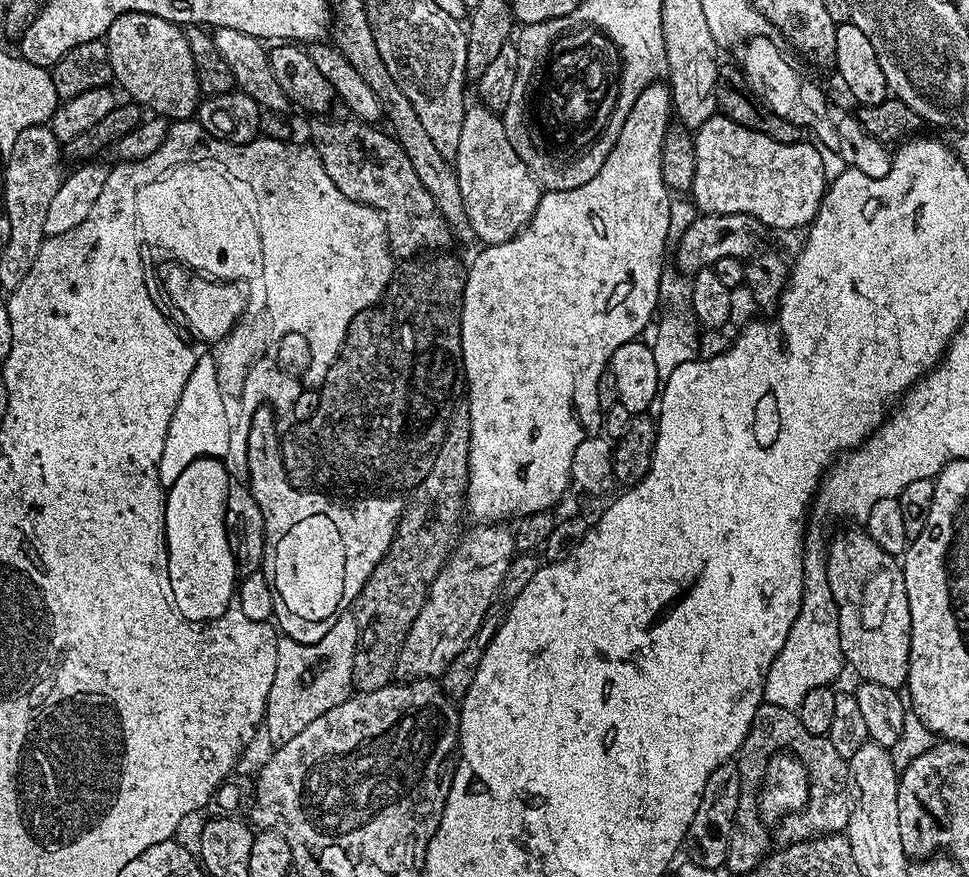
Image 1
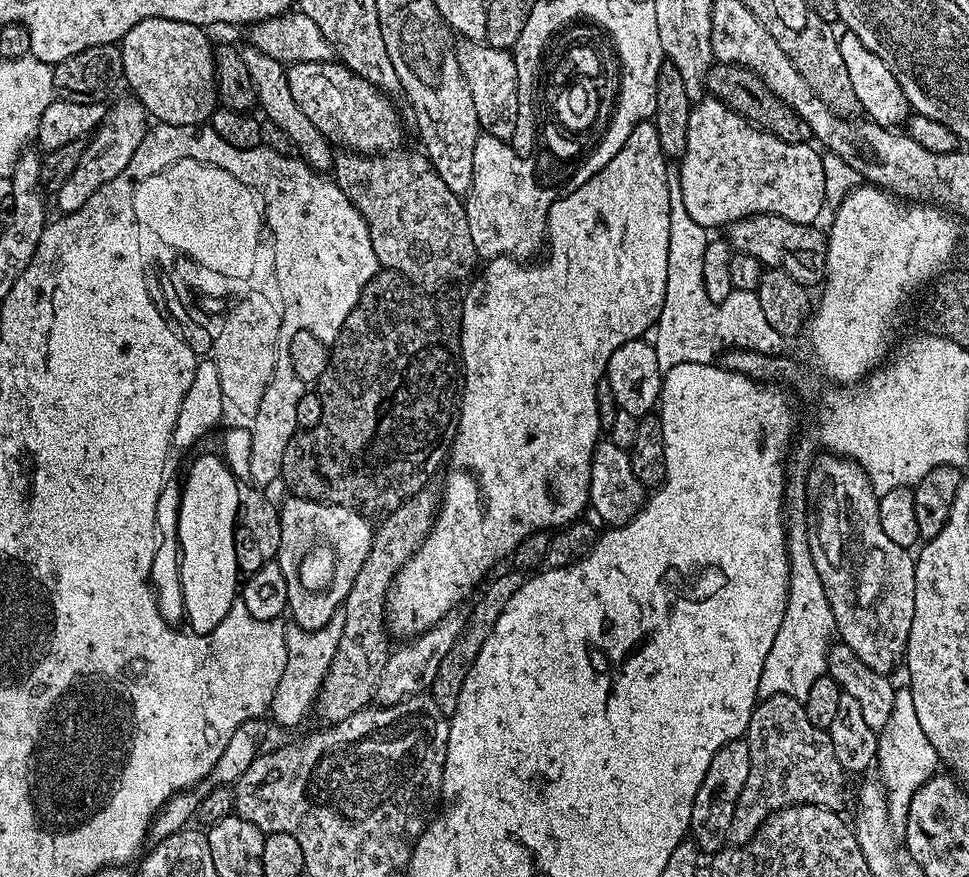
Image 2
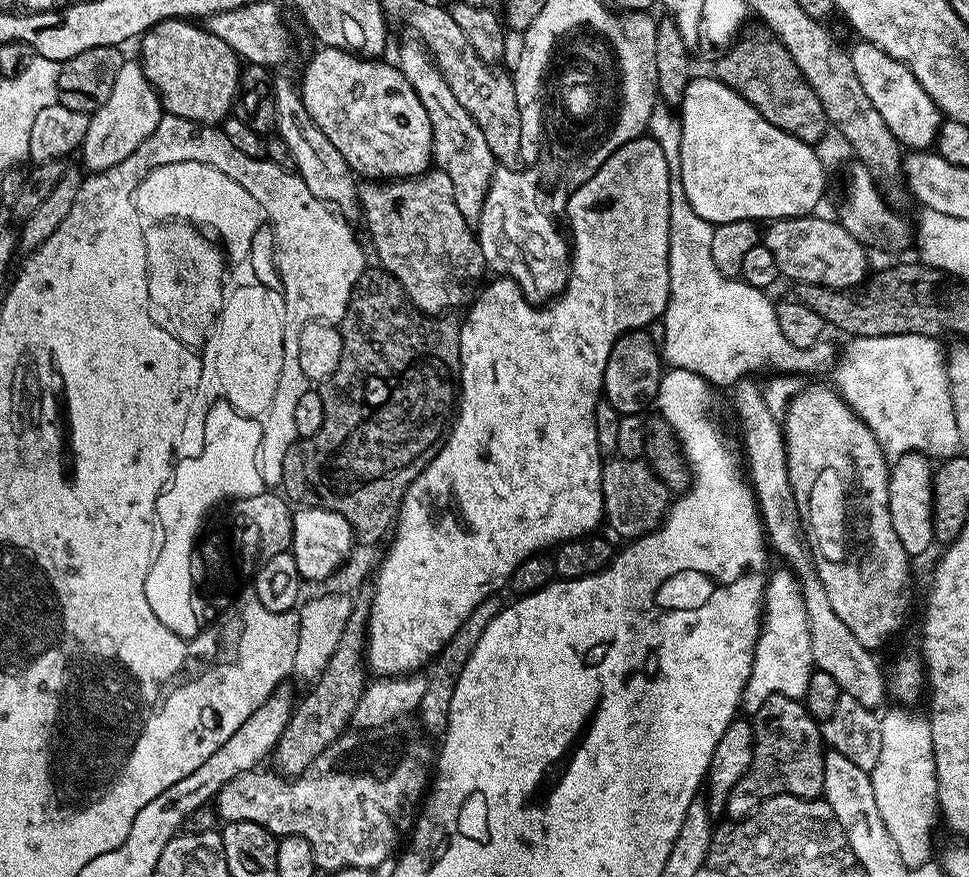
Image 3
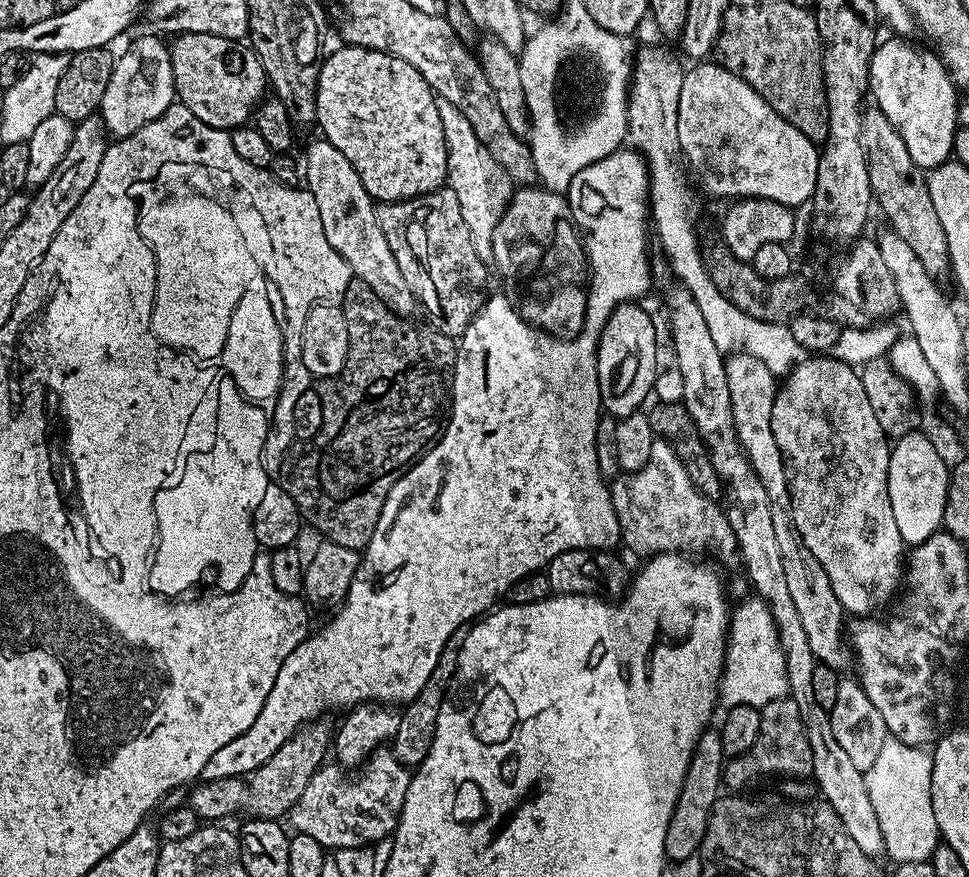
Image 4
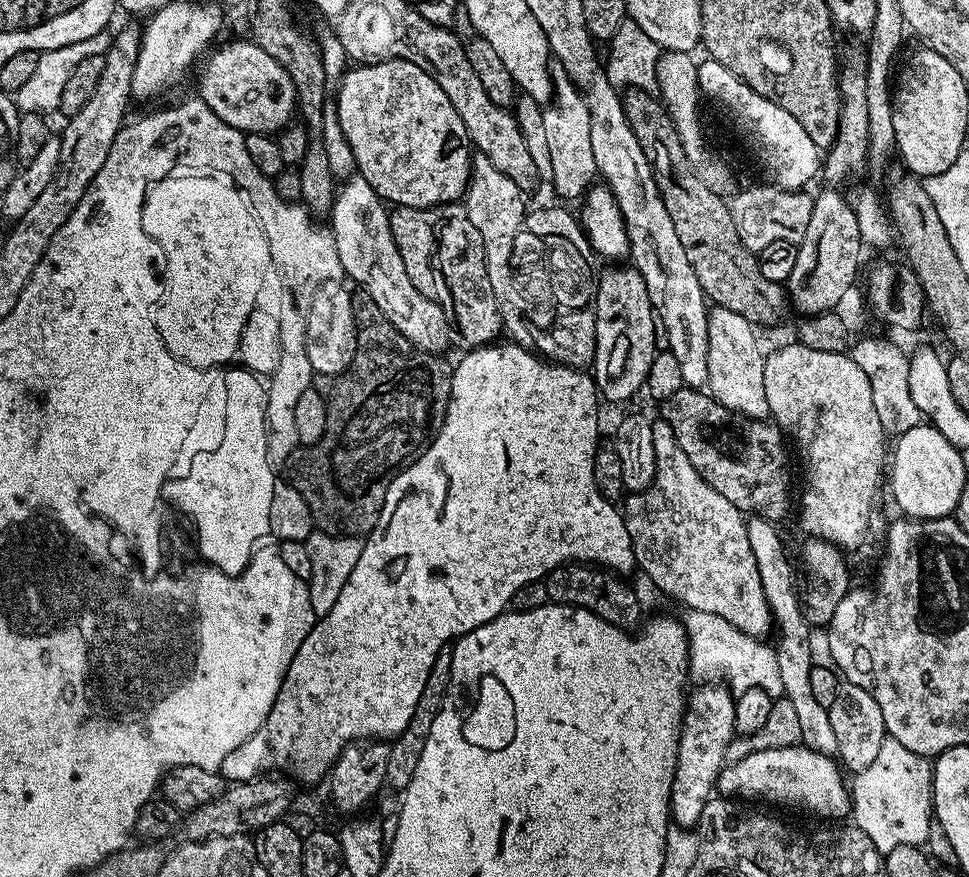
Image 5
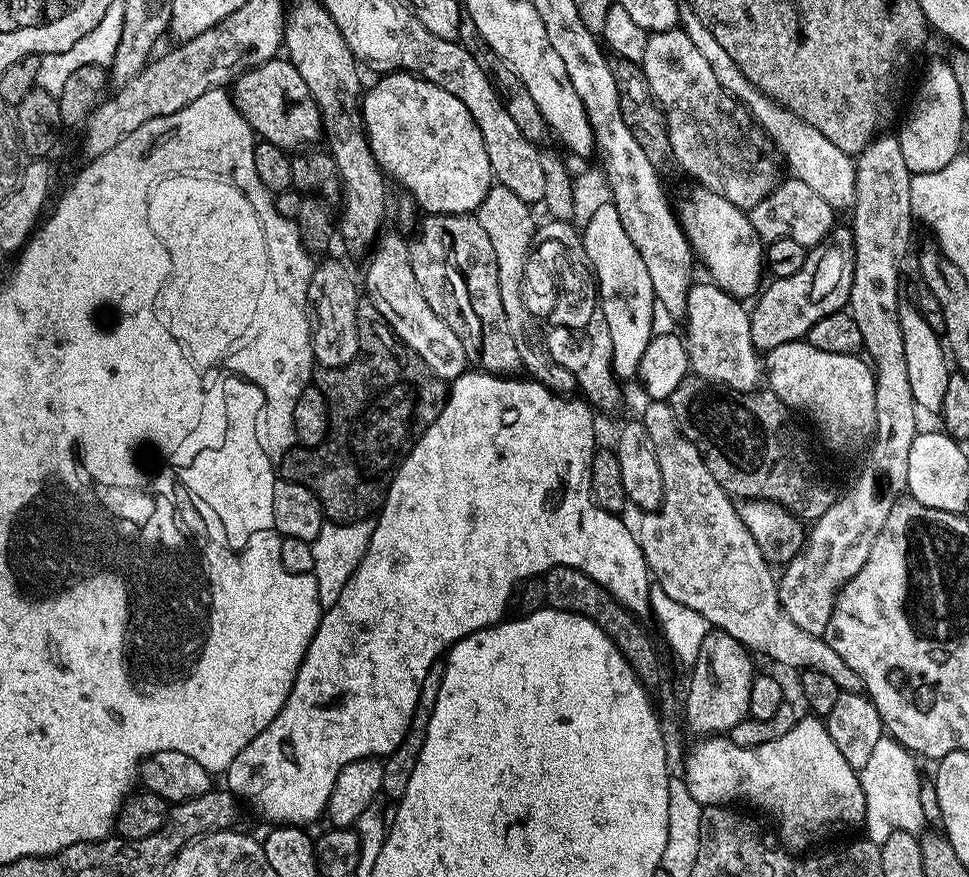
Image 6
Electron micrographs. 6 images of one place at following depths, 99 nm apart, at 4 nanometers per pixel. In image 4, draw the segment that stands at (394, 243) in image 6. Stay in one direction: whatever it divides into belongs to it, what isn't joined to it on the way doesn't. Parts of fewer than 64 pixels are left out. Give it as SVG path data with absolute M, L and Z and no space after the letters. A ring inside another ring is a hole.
M312 140L302 155L302 180L318 206L322 230L326 230L326 242L342 254L353 277L366 282L366 286L370 286L370 290L374 290L390 310L402 317L411 317L411 312L418 308L416 295L410 286L406 286L406 278L402 278L398 270L394 250L390 250L390 242L386 242L386 234L382 234L376 213L377 201L373 200L366 186L362 186L362 178L358 178L354 166L350 166L350 158L346 158L346 154L328 140Z

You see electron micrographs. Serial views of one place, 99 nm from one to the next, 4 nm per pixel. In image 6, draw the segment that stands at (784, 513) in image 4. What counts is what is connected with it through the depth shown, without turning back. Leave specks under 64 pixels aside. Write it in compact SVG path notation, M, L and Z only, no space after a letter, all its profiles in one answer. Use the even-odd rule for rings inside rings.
M711 282L693 283L688 289L686 298L686 310L684 311L683 323L688 323L686 331L686 343L688 345L688 367L695 375L701 376L712 386L723 386L733 392L750 392L757 387L762 380L762 360L758 350L750 338L750 312L747 307L743 308L741 301L728 292L723 292L720 287Z

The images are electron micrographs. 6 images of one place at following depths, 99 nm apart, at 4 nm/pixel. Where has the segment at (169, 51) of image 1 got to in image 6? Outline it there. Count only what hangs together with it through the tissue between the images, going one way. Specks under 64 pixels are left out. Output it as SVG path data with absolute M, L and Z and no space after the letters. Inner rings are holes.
M286 58L268 60L258 68L243 72L236 77L230 95L236 101L236 109L244 115L246 122L260 140L265 140L285 150L296 150L301 146L311 145L308 144L311 140L319 141L321 139L320 111L310 94L310 86L306 86L302 74L298 74L296 67Z

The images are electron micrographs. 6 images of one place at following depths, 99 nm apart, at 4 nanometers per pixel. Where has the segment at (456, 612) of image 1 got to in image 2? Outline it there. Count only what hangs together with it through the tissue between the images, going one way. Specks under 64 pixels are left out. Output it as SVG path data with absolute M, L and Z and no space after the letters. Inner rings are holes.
M449 614L443 616L433 628L420 636L411 637L401 648L393 647L388 654L386 666L382 666L382 678L378 678L376 687L377 705L401 704L412 696L419 696L434 682L434 674L438 674L438 666L442 658L446 658L450 646L464 633L466 620L463 615Z

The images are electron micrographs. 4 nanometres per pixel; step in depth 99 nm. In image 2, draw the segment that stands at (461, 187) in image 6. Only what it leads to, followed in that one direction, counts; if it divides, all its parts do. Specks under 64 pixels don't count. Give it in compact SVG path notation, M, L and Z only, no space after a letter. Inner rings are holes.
M298 62L287 65L290 94L298 102L298 110L318 126L318 130L333 145L378 156L397 151L404 140L397 105L379 92L370 82L356 76L339 62Z

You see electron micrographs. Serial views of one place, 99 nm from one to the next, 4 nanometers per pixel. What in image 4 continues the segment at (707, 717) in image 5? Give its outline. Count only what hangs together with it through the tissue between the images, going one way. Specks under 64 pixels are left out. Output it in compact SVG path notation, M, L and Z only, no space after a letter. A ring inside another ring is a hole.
M706 730L700 735L700 740L692 751L692 761L666 830L664 855L669 861L685 860L699 853L700 843L706 838L706 826L710 822L712 807L722 795L722 773L725 763L726 757L719 731Z

